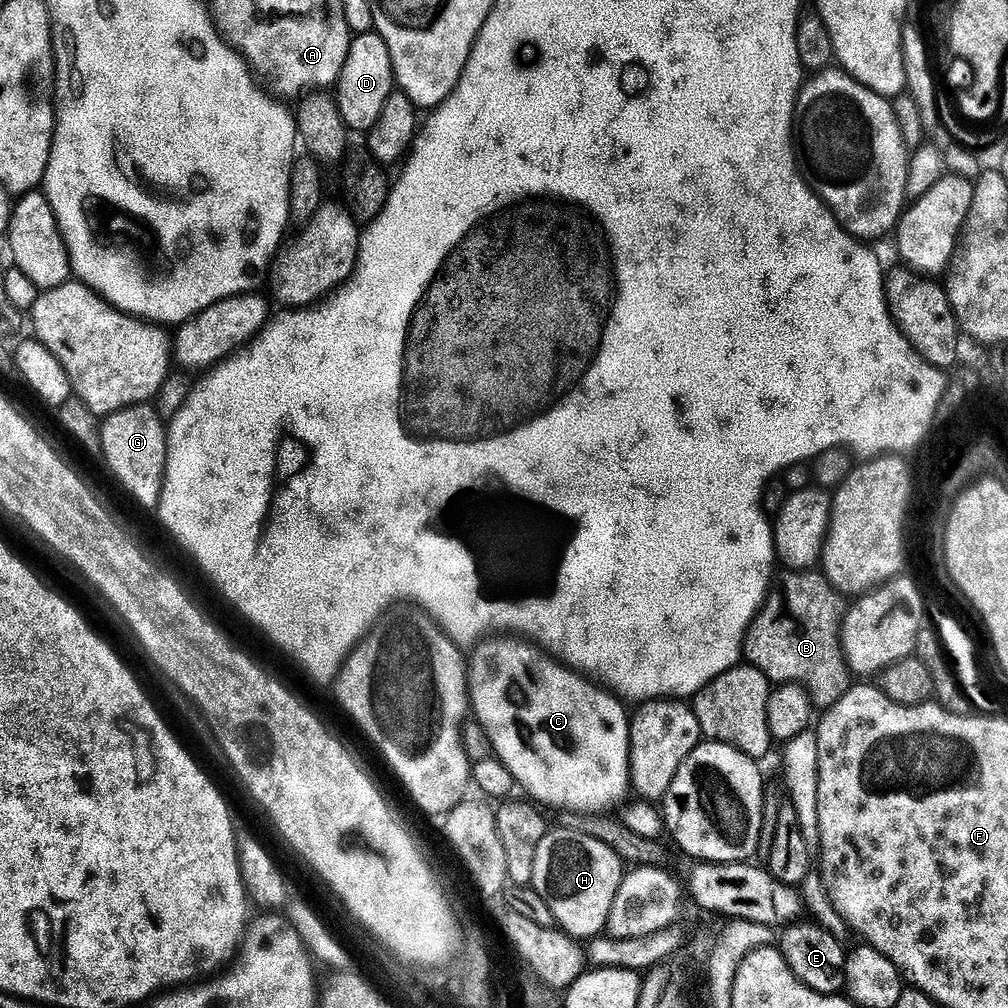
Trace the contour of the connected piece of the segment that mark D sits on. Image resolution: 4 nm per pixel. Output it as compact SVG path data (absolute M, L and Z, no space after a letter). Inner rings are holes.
M375 30L359 33L349 48L349 57L334 92L336 104L340 108L341 116L348 128L353 133L371 132L372 127L378 122L378 118L382 118L384 107L396 87L396 74L392 69L392 58L386 42Z

